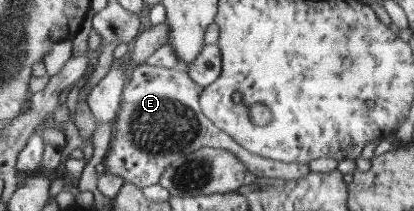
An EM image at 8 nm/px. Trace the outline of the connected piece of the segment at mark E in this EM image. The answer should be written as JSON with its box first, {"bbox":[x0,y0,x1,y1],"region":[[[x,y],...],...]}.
{"bbox":[103,63,311,188],"region":[[[142,63],[135,66],[131,73],[131,80],[125,85],[122,99],[121,111],[114,123],[111,146],[103,160],[106,171],[118,175],[125,181],[129,181],[139,188],[150,187],[161,183],[166,169],[176,160],[184,155],[190,155],[203,147],[221,147],[235,153],[244,165],[257,177],[276,177],[286,181],[289,179],[302,179],[311,173],[308,164],[286,163],[275,159],[268,159],[261,155],[252,153],[248,148],[240,145],[231,135],[220,129],[214,122],[210,121],[203,113],[201,105],[200,86],[190,77],[185,68],[163,68]]]}

